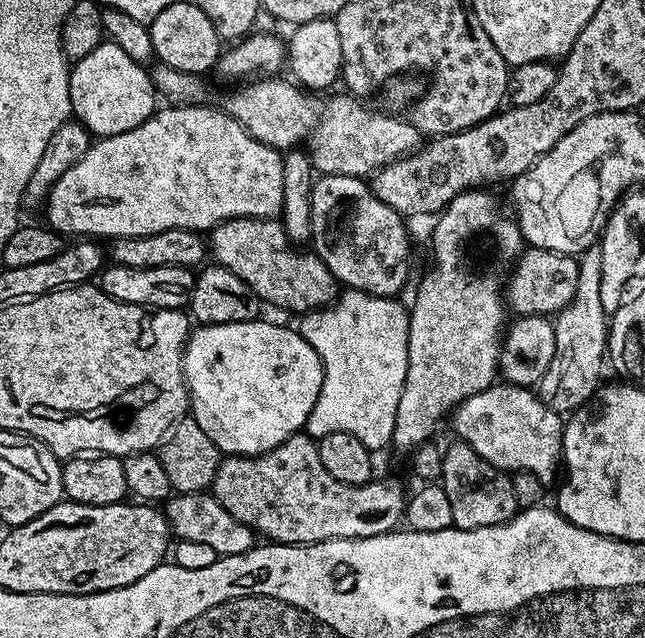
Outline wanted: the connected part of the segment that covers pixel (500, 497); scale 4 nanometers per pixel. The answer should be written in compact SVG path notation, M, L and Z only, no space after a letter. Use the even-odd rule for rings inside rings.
M452 442L452 445L444 448L440 480L444 485L446 495L450 498L454 525L462 530L505 524L518 511L514 502L511 475L486 462L486 458L474 454L472 447L466 443Z

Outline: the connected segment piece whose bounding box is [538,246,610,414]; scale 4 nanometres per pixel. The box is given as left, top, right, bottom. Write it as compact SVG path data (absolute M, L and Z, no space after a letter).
M593 246L579 253L578 259L578 286L574 298L554 317L554 358L538 385L541 402L561 414L575 412L595 396L602 384L600 375L604 364L606 368L608 351L610 320L602 310L602 254L599 247Z

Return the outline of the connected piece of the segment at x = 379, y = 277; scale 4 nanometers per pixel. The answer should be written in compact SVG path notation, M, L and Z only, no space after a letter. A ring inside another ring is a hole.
M320 176L312 186L312 238L310 241L311 251L315 252L322 263L334 274L334 278L345 289L356 288L368 296L391 296L399 297L400 291L404 288L404 283L408 280L408 228L405 217L400 216L382 198L378 198L372 192L369 181L359 176Z

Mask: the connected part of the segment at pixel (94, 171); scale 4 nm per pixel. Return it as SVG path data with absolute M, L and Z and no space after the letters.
M198 104L164 106L153 112L150 119L142 122L134 130L123 132L117 136L105 136L97 139L93 143L91 150L73 168L66 170L66 174L62 174L62 178L50 190L46 201L46 209L48 208L47 227L51 228L53 232L67 234L69 237L72 235L72 238L100 238L96 236L119 238L122 236L153 236L162 230L174 230L175 228L211 230L216 225L221 224L223 220L233 220L243 216L253 216L263 220L279 217L284 207L282 202L283 155L277 149L258 142L227 112L219 107L216 107L217 109L208 107Z

